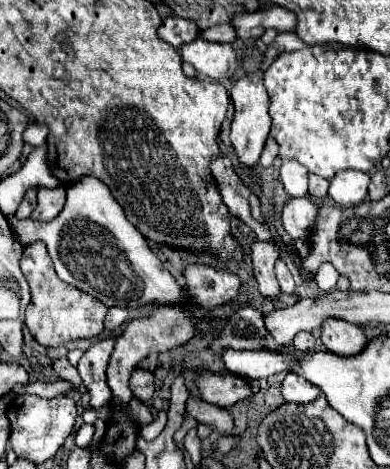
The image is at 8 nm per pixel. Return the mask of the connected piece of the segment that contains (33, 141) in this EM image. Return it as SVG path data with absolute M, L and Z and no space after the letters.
M31 123L25 133L23 133L23 141L29 143L31 147L43 147L45 145L45 139L47 139L47 129L45 125L37 125L37 123Z

